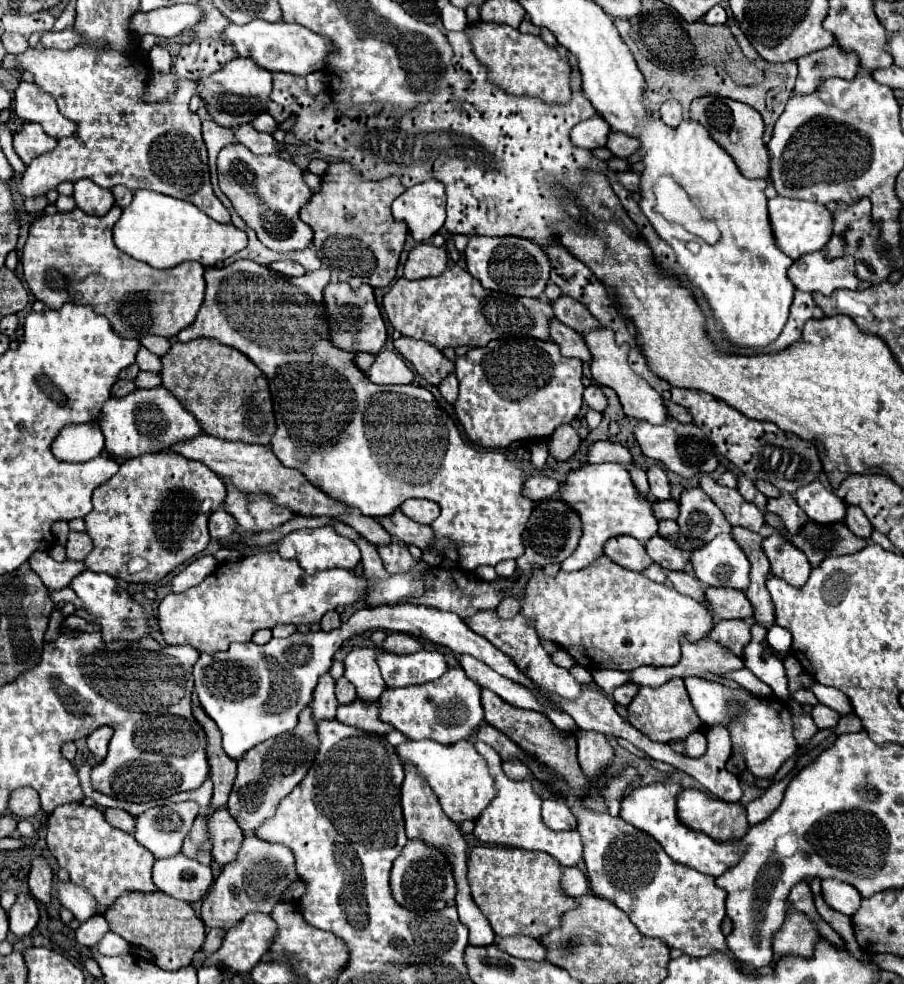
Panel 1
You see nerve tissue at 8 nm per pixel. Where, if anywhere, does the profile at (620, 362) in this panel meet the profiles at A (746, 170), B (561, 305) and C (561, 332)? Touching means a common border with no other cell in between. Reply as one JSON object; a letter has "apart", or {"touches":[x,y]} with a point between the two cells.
{"A":"apart","B":{"touches":[591,330]},"C":{"touches":[587,347]}}

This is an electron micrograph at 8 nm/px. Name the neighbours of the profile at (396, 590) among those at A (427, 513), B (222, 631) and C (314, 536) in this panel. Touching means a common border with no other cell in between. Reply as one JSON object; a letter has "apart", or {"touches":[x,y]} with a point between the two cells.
{"A":"apart","B":{"touches":[367,583]},"C":{"touches":[359,549]}}

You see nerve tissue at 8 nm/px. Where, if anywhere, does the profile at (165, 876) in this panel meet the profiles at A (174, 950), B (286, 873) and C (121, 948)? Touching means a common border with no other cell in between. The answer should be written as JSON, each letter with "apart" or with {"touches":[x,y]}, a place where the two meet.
{"A":{"touches":[174,897]},"B":{"touches":[207,892]},"C":"apart"}

